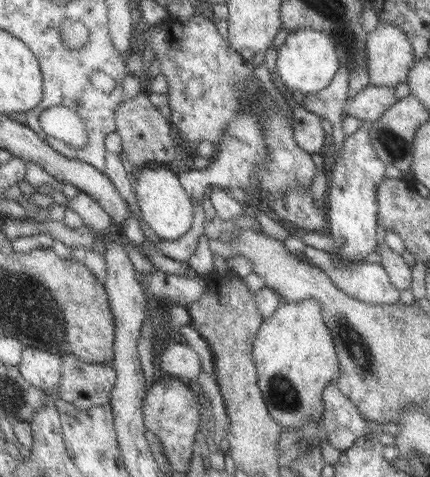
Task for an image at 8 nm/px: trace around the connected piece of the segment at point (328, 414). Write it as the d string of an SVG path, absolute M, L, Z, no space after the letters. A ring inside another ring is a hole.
M336 382L328 383L322 389L322 404L323 412L319 422L322 422L326 441L332 448L342 452L350 448L358 438L366 435L376 437L383 447L392 446L392 435L371 432L354 404L340 393Z

